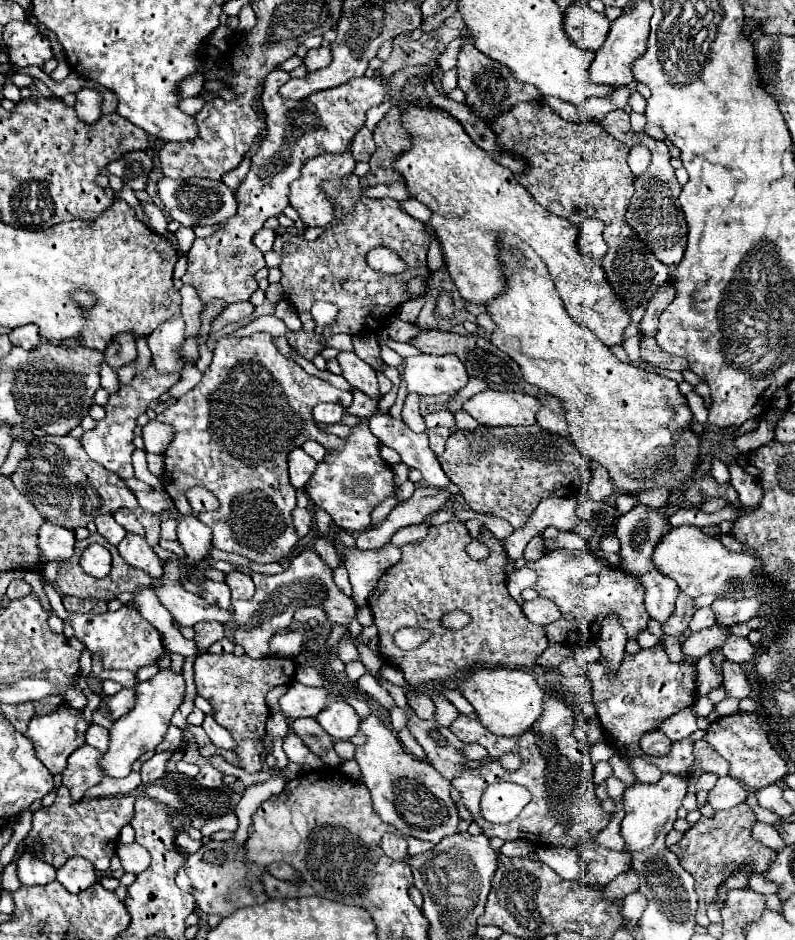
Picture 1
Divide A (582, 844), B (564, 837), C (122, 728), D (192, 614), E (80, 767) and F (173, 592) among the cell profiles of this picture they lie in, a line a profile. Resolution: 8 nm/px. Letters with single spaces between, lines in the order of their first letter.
A B
C
D F
E

